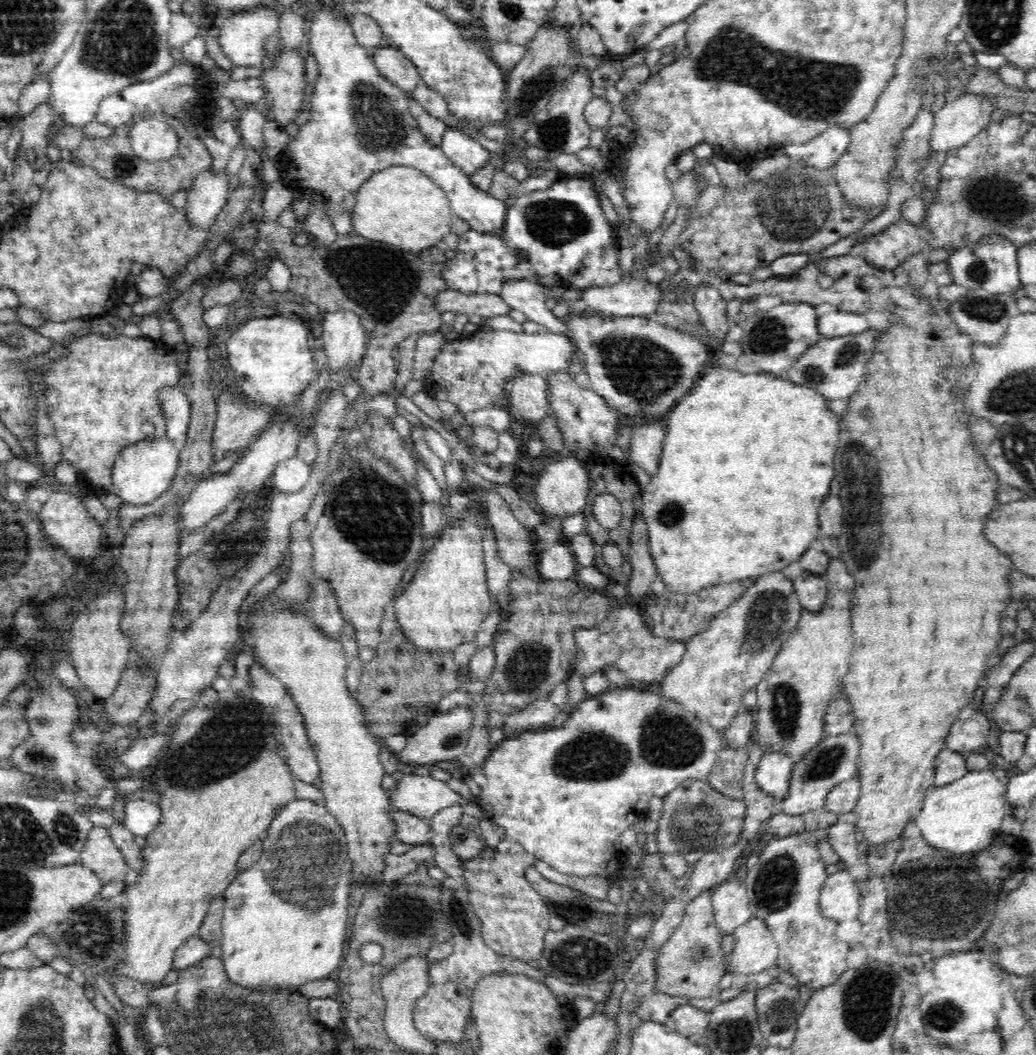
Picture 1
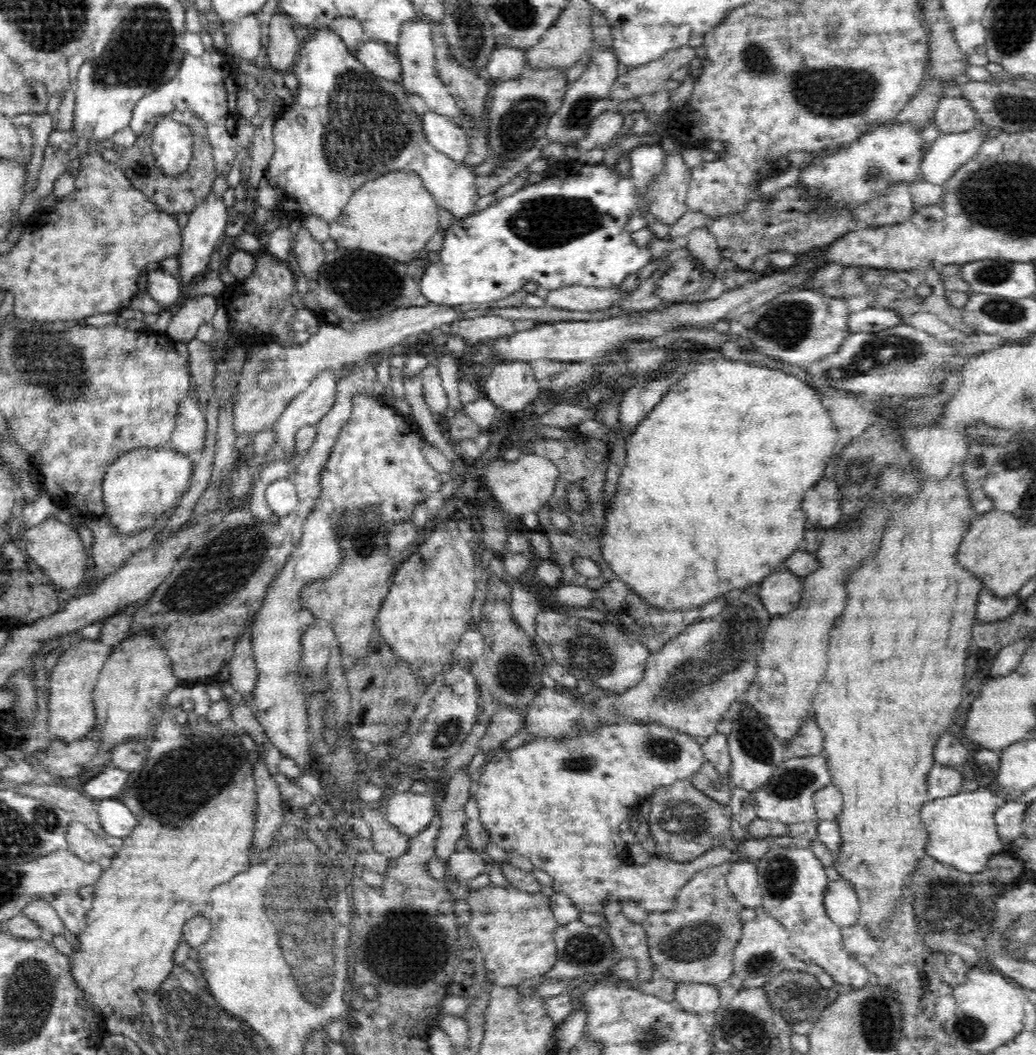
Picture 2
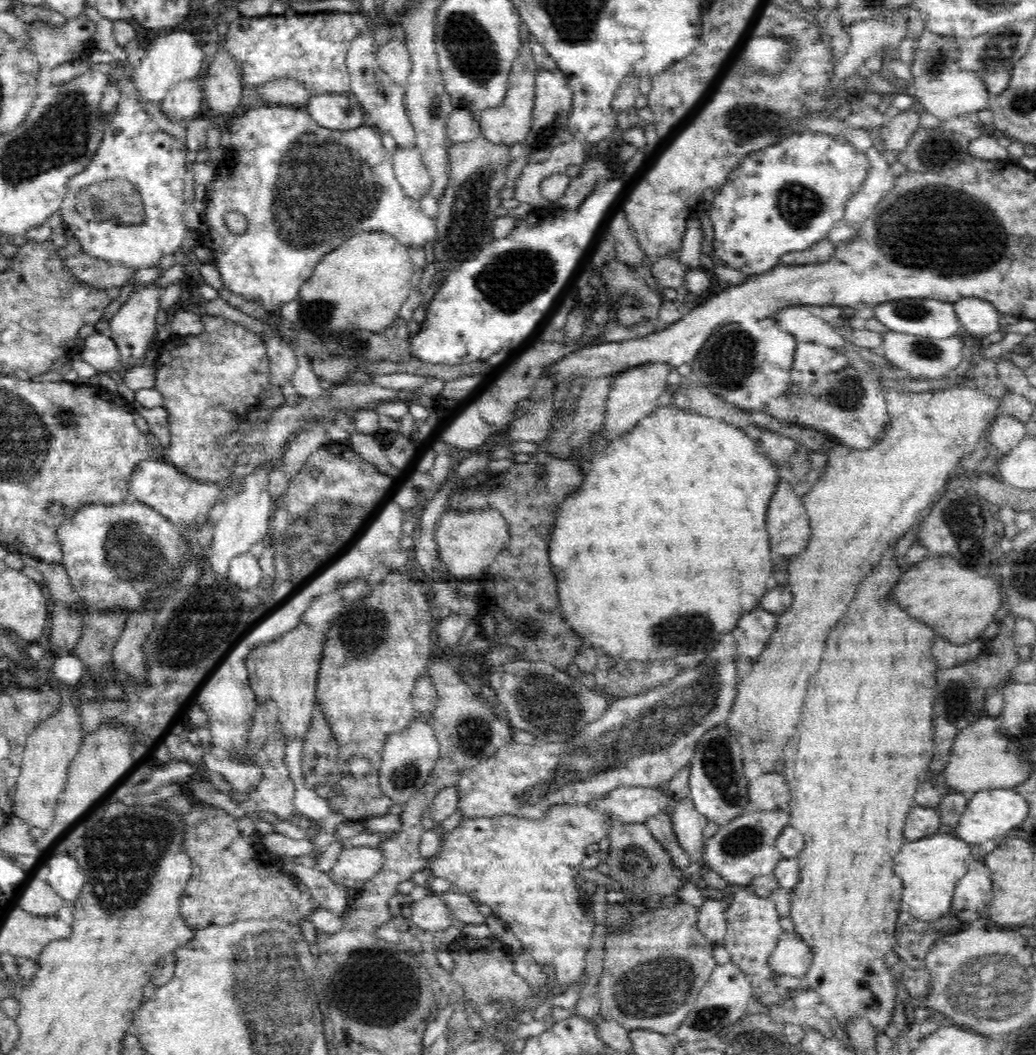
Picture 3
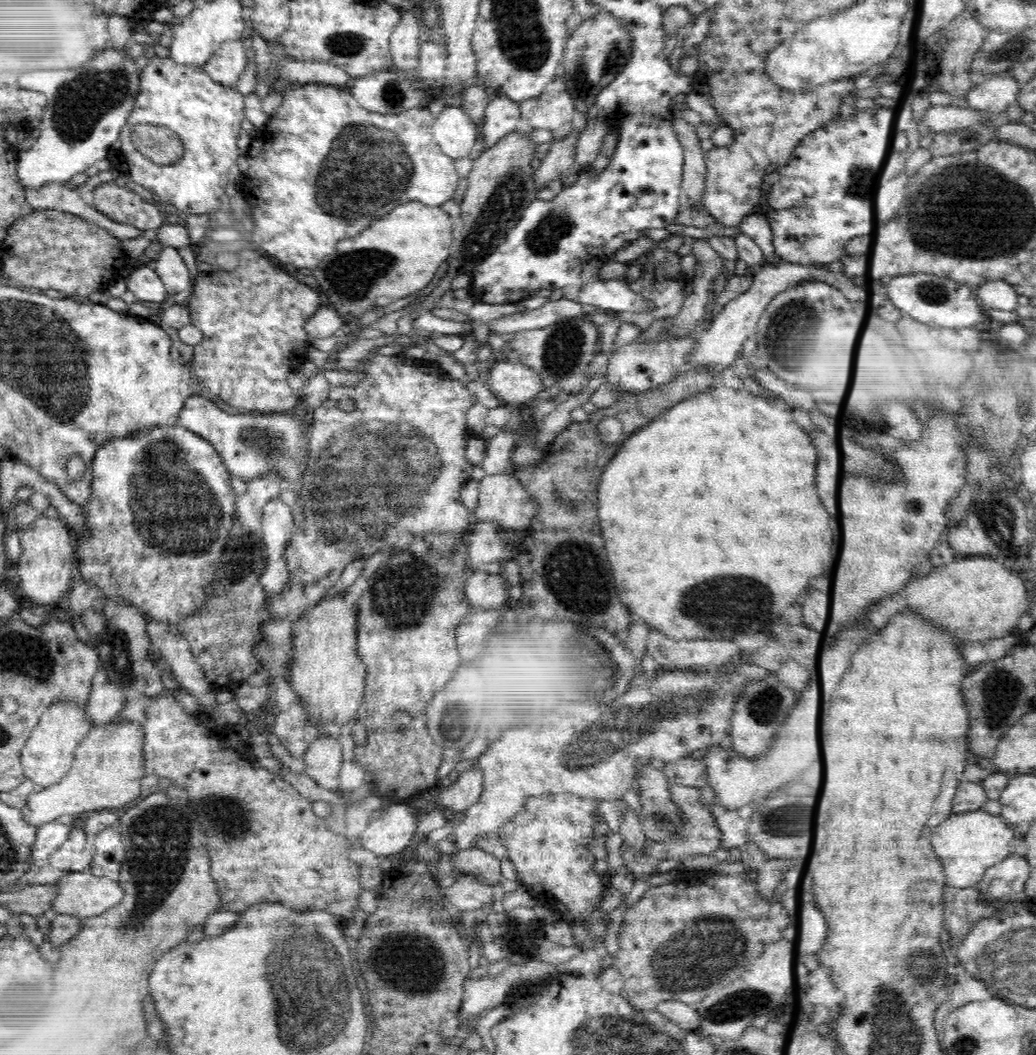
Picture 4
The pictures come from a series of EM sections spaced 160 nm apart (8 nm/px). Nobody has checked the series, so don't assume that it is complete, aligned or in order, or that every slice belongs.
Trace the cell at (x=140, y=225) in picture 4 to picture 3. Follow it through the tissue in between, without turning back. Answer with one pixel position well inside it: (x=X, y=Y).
(x=103, y=274)

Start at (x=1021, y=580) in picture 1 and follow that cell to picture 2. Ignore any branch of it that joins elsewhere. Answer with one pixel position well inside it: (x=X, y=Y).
(x=992, y=609)

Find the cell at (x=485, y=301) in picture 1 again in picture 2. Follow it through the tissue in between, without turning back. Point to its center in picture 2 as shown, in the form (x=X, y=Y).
(x=333, y=348)

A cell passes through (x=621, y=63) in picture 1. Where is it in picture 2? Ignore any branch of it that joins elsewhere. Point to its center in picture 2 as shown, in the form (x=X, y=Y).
(x=649, y=79)

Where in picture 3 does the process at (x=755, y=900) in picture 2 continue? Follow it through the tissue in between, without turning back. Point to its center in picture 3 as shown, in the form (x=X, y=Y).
(x=712, y=922)

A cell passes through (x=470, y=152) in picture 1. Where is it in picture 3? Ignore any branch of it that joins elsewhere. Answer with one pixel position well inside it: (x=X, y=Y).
(x=412, y=174)

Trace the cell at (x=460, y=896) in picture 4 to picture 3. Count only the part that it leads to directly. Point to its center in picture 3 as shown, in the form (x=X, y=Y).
(x=434, y=915)

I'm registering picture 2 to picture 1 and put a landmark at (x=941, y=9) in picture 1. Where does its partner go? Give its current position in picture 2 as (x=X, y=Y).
(x=966, y=10)

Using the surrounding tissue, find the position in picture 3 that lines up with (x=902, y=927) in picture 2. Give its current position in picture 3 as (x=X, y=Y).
(x=862, y=973)

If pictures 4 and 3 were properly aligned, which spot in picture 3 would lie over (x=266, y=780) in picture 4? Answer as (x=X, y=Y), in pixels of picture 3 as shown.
(x=224, y=818)

